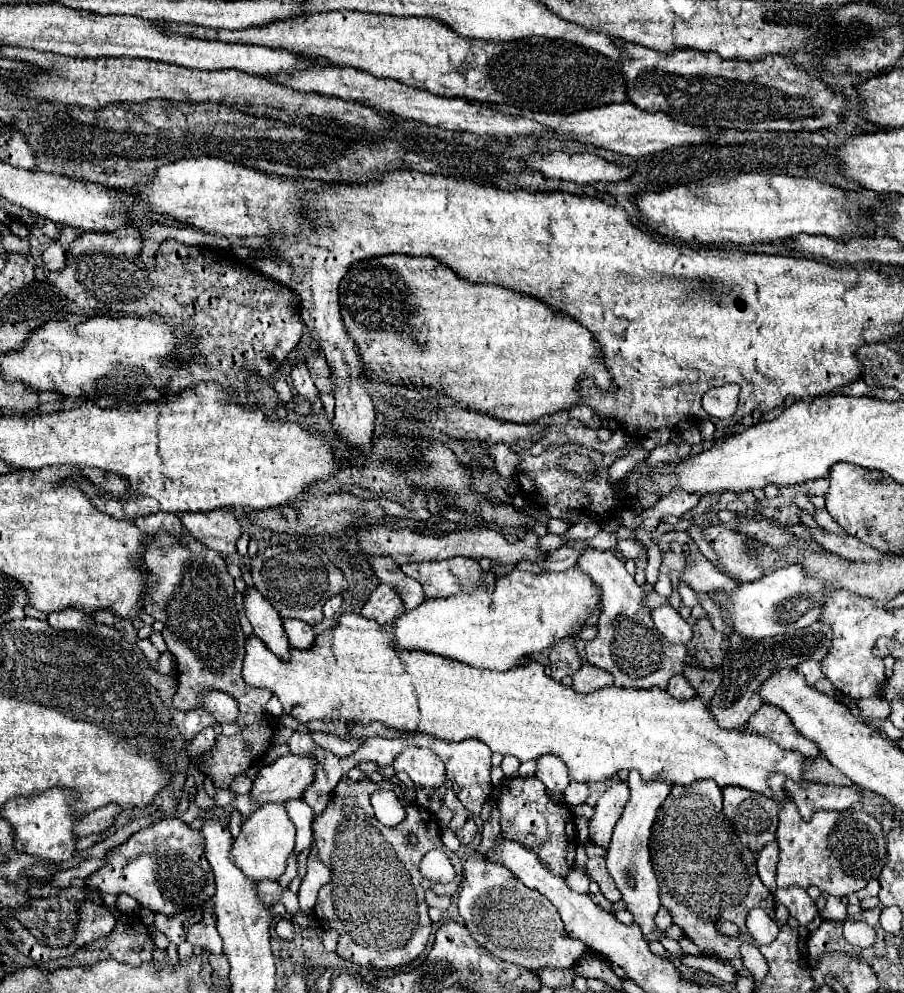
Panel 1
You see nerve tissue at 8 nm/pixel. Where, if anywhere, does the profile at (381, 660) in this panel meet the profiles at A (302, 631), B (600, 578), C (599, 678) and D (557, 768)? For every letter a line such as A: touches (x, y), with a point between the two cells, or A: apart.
A: touches (307, 648)
B: touches (639, 688)
C: touches (590, 691)
D: touches (562, 762)

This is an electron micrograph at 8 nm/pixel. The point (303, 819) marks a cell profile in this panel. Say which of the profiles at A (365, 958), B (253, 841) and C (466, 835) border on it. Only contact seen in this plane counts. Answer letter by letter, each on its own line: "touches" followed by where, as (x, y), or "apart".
A: touches (312, 831)
B: touches (294, 826)
C: apart

